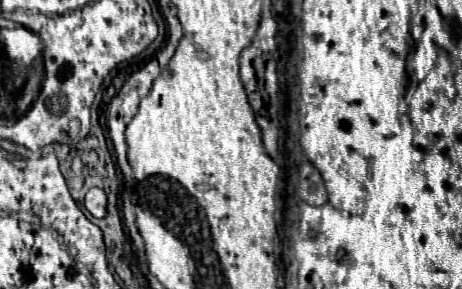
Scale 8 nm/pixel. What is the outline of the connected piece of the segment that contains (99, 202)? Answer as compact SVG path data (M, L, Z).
M90 189L84 199L84 207L94 215L94 217L104 217L106 215L106 193L102 189Z

